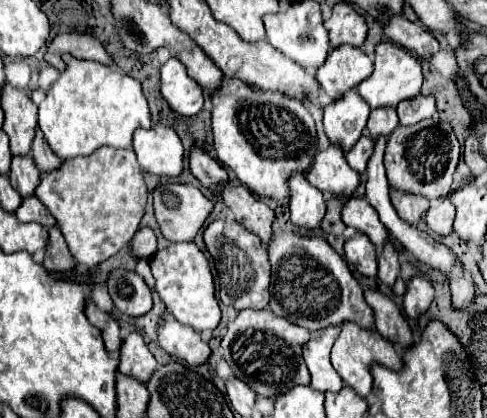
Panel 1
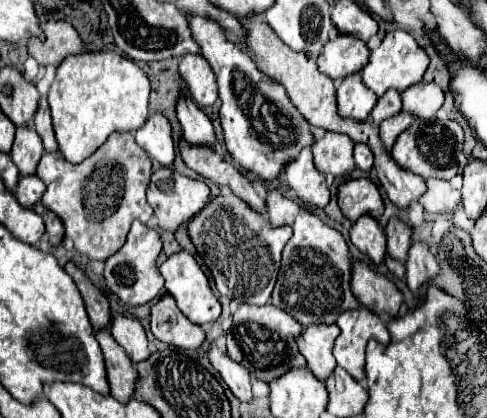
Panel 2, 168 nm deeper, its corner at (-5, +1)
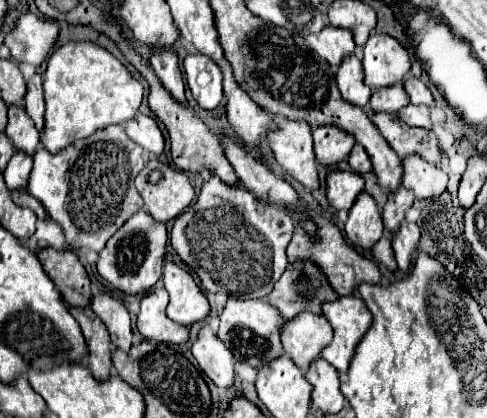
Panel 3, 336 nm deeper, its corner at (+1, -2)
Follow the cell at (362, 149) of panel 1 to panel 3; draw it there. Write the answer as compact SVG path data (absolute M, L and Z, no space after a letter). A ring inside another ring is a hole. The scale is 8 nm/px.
M356 144L356 146L352 148L352 152L350 152L350 156L348 156L348 164L350 164L350 168L352 168L354 172L358 172L358 174L372 172L372 162L370 162L366 150L364 150L360 144Z

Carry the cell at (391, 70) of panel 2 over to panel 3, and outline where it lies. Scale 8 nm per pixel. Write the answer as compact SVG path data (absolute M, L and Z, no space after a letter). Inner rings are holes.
M372 32L372 36L368 38L368 42L364 46L364 72L366 72L366 80L364 82L370 88L392 86L392 84L400 82L408 70L410 70L410 54L398 44L398 40L394 40L388 34Z

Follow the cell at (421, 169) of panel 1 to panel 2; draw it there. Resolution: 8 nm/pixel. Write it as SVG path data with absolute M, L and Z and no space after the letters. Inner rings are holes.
M426 119L426 121L414 121L394 143L392 159L406 171L412 171L414 175L426 177L440 177L444 181L452 179L458 173L458 153L464 147L464 131L458 121L438 121L438 119Z

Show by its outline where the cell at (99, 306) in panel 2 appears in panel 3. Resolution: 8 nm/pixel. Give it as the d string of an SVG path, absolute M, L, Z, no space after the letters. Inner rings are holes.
M42 248L36 250L36 256L44 272L50 276L50 280L54 280L62 298L68 300L70 306L90 306L90 278L72 250Z

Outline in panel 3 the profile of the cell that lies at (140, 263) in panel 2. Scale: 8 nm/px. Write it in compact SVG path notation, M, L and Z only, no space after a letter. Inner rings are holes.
M140 210L134 216L130 216L130 220L126 220L124 228L120 228L120 232L116 232L100 252L98 274L104 280L108 280L114 288L120 288L122 292L128 294L148 292L162 276L166 240L168 240L166 224L156 222L146 210Z

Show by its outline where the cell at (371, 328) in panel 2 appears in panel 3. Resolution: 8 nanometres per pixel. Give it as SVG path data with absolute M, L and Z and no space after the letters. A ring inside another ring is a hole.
M340 296L338 300L324 304L322 312L334 328L334 340L320 356L338 372L346 372L348 362L354 356L354 348L372 324L372 314L358 296Z

